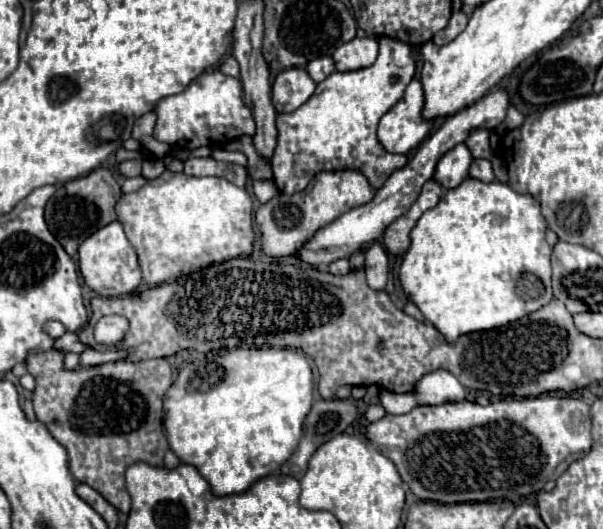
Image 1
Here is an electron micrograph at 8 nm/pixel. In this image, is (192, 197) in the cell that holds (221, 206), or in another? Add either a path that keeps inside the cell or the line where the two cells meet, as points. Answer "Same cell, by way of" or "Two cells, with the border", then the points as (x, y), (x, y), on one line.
Same cell, by way of (206, 203)

